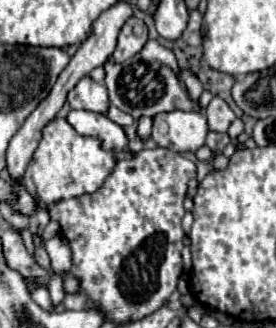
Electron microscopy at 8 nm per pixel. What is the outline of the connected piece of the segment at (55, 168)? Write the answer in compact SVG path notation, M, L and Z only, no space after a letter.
M56 117L42 129L42 139L24 174L24 187L36 199L38 207L50 207L58 201L98 191L114 165L112 151L102 149L92 137L78 135L66 119Z

